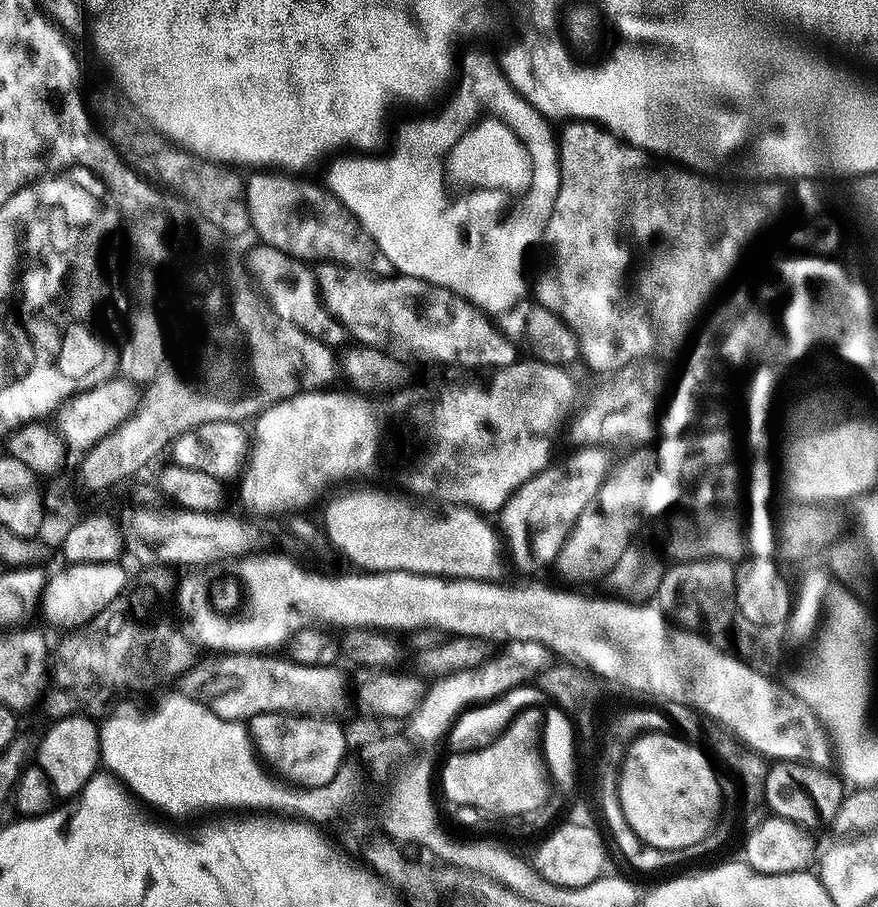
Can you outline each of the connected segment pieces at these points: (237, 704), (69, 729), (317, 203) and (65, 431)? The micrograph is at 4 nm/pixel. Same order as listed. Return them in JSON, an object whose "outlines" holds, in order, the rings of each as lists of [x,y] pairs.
{"outlines":[[[[238,652],[235,654],[220,654],[215,658],[208,658],[212,660],[201,659],[196,665],[190,670],[186,670],[180,676],[178,681],[178,692],[179,695],[190,698],[194,702],[202,702],[202,706],[206,706],[214,714],[218,714],[222,718],[227,720],[238,720],[241,722],[247,722],[253,720],[258,714],[274,714],[275,712],[284,712],[287,716],[323,716],[325,718],[336,718],[339,717],[339,712],[344,708],[344,676],[339,672],[339,667],[336,666],[325,666],[319,664],[318,666],[302,666],[298,662],[287,658],[281,658],[276,654],[247,654],[245,652]]],[[[64,714],[61,715],[44,734],[41,740],[34,748],[34,760],[40,769],[45,772],[46,778],[52,787],[53,793],[57,797],[69,796],[75,798],[79,796],[86,782],[91,776],[97,775],[98,769],[101,767],[100,759],[100,729],[97,721],[92,721],[93,717],[88,714]]],[[[256,170],[245,179],[248,209],[252,215],[251,231],[256,232],[255,239],[301,262],[341,264],[370,272],[373,276],[393,275],[390,258],[378,250],[378,242],[366,234],[358,218],[338,202],[336,195],[323,183],[299,180],[296,176],[299,175],[284,170]]],[[[113,378],[85,392],[77,392],[75,396],[64,401],[55,413],[55,431],[69,453],[86,453],[99,440],[106,438],[110,430],[114,430],[122,422],[126,422],[126,418],[130,418],[132,411],[140,404],[141,395],[141,389],[137,385],[129,384],[123,378]]]]}

